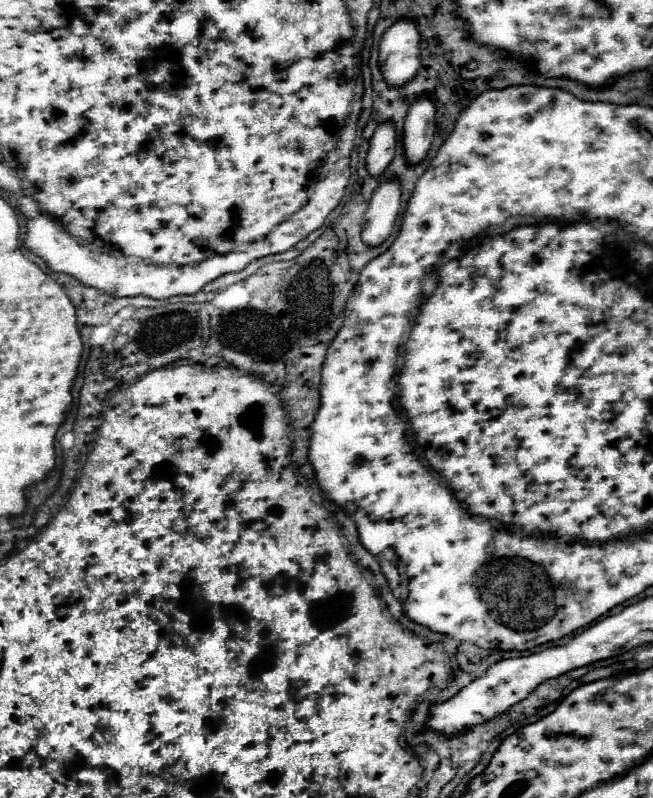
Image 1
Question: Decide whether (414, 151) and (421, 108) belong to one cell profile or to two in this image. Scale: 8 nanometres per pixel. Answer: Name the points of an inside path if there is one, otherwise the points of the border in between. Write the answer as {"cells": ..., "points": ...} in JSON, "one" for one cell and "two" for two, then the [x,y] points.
{"cells":"one","points":[[416,130]]}

